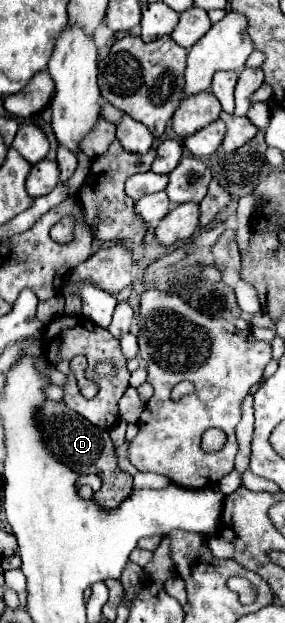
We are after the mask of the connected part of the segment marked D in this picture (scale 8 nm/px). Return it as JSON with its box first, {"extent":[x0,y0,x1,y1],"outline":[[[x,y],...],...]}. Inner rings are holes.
{"extent":[38,400,132,508],"outline":[[[46,400],[42,404],[38,416],[40,416],[42,428],[44,428],[44,440],[48,440],[48,446],[52,448],[52,452],[56,452],[56,456],[60,456],[60,460],[64,460],[64,464],[68,464],[74,472],[80,472],[80,474],[100,474],[102,476],[104,484],[94,494],[94,500],[100,506],[112,508],[112,506],[120,504],[124,498],[128,498],[128,494],[132,492],[132,476],[128,472],[120,470],[120,466],[118,466],[118,456],[114,452],[114,442],[110,438],[110,430],[96,428],[82,416],[76,416],[76,412],[72,412],[64,402]]]}

